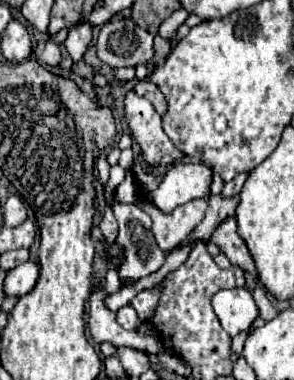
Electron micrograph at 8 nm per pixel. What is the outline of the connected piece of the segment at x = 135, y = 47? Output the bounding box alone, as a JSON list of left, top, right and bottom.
[96,16,154,66]

